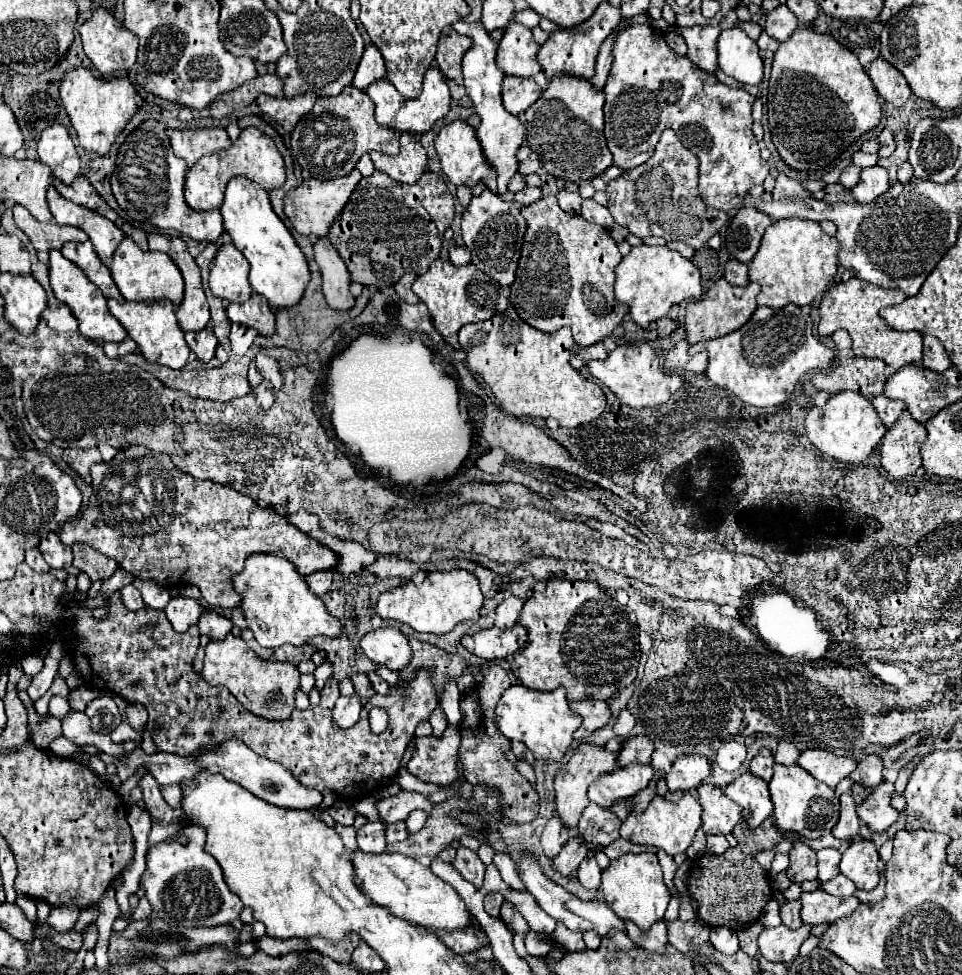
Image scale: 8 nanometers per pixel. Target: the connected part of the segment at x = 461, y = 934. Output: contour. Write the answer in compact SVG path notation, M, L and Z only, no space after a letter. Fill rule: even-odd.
M469 927L469 929L459 929L459 931L455 931L455 933L447 933L447 931L441 931L441 933L435 931L435 933L441 937L441 941L443 941L449 949L453 949L453 951L459 953L459 955L469 955L469 953L473 953L473 951L489 945L489 937L485 935L485 931L473 929L473 927Z

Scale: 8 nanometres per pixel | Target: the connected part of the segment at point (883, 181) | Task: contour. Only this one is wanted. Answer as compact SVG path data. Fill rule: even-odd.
M867 167L861 173L859 183L851 189L857 203L871 203L889 189L889 177L883 167Z

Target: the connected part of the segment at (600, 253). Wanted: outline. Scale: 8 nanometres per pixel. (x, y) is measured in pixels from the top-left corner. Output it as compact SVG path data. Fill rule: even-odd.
M555 195L523 207L521 213L527 219L527 233L517 277L511 285L511 307L527 325L543 333L569 327L579 347L611 337L629 309L613 299L613 269L623 255L609 231L585 221L581 215L563 211Z

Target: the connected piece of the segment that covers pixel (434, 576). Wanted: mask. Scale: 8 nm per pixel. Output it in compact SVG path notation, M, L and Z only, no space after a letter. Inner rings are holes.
M455 569L451 573L441 573L441 571L429 573L419 587L409 581L405 585L399 585L383 593L375 605L375 613L383 619L407 623L411 629L419 633L445 635L457 623L463 623L469 619L477 621L481 605L483 605L483 593L479 589L479 581L475 579L475 575Z

